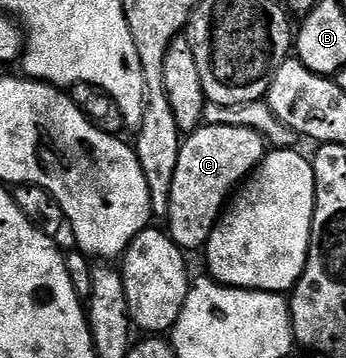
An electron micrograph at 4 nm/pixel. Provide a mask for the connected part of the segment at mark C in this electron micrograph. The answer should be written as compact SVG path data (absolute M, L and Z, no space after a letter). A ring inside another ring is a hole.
M202 124L181 143L179 164L175 164L175 180L171 180L171 196L167 215L167 233L173 243L186 252L200 251L209 241L214 226L218 225L231 195L256 170L267 153L267 139L264 134L246 126L210 126Z

